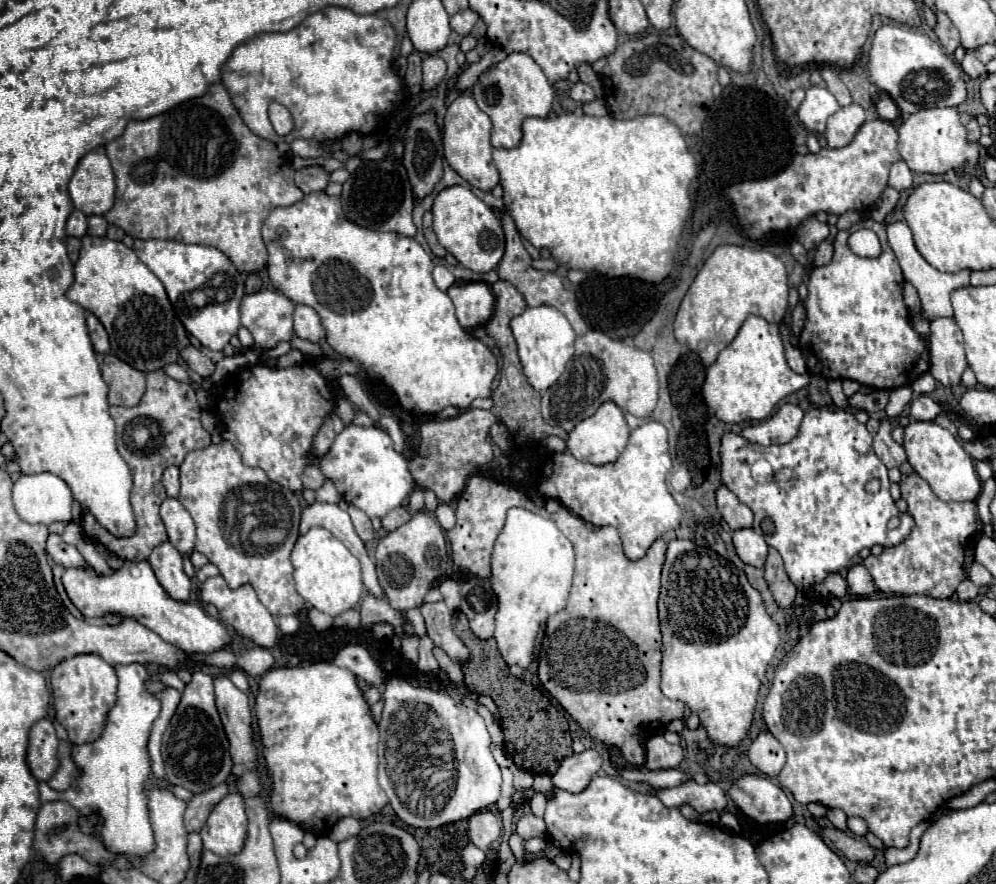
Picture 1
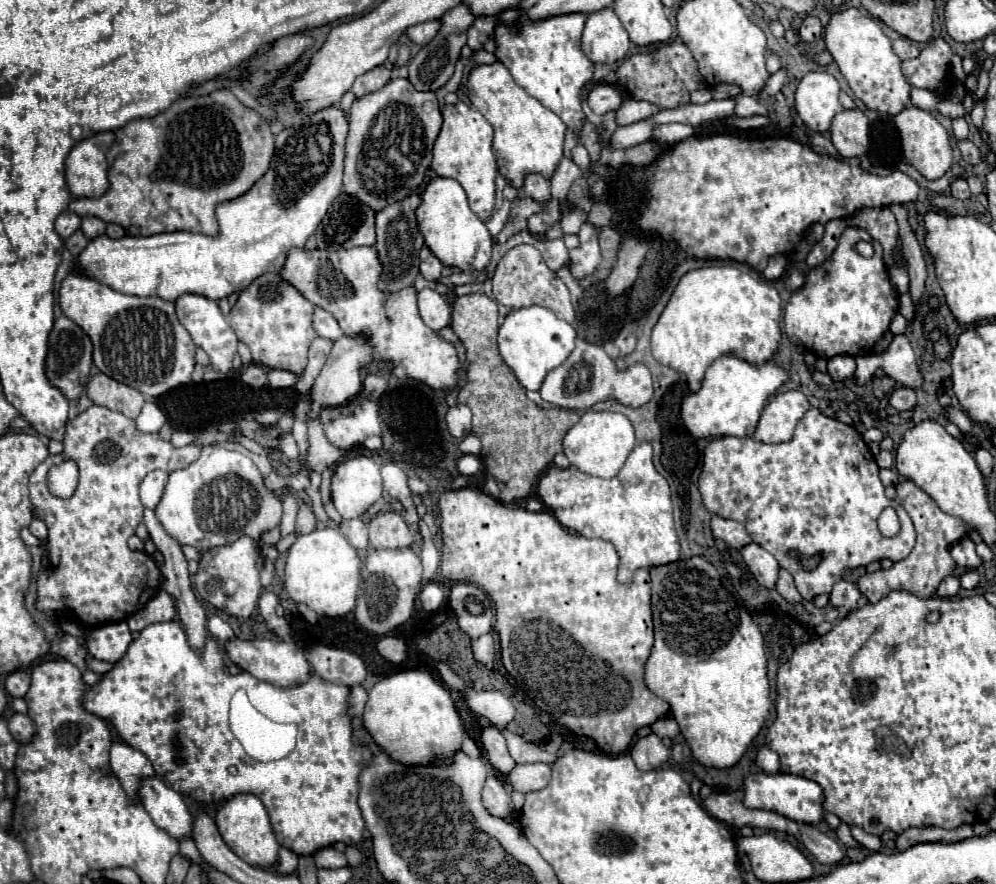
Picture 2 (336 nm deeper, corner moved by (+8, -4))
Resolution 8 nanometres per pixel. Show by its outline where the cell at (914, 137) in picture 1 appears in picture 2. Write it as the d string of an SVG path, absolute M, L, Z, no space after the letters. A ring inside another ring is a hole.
M907 107L903 109L903 113L893 117L899 135L901 135L901 147L903 147L903 155L905 161L911 163L925 179L939 179L943 177L949 167L951 167L951 143L949 143L949 135L945 131L945 127L927 111L919 109L919 107Z

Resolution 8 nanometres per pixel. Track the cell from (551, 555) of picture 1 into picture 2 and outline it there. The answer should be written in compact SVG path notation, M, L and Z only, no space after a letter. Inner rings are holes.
M491 633L475 639L471 643L471 647L473 647L473 655L475 655L477 661L481 661L481 663L491 663L493 661L493 657L495 657L495 643L493 643L493 635Z

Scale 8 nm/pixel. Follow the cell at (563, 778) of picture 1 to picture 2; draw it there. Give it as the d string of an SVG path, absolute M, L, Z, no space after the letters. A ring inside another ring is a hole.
M529 763L529 765L517 765L509 773L509 781L515 791L531 793L543 789L551 779L551 767L547 763Z

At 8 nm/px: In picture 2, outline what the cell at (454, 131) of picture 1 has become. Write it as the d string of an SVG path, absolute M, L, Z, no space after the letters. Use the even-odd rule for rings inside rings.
M463 101L455 103L455 105L443 105L441 115L443 115L443 127L441 127L441 133L433 147L431 169L439 177L451 177L451 179L459 181L467 193L471 211L481 221L487 221L491 217L493 205L495 205L493 181L497 175L497 161L491 151L493 129L475 107L465 105Z

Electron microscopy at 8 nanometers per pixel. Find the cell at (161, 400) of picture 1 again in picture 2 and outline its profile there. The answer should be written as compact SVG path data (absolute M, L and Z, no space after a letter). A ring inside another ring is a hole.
M91 405L75 419L67 423L65 439L63 439L63 453L49 455L29 477L29 491L31 503L35 507L35 515L45 521L49 529L47 537L47 551L51 567L39 575L37 593L39 601L37 607L47 611L55 617L71 617L81 621L83 625L95 627L93 623L107 623L107 621L123 621L129 615L143 609L143 605L159 591L161 573L155 561L141 551L131 551L127 547L127 539L135 535L137 525L143 523L143 503L139 501L139 483L143 477L155 469L161 471L177 471L189 467L201 455L201 445L187 445L175 447L171 441L163 441L159 433L143 433L137 429L135 419L125 419L123 413L111 411L101 405ZM73 459L79 467L79 485L69 499L59 499L49 493L47 489L47 471L51 465L61 461Z

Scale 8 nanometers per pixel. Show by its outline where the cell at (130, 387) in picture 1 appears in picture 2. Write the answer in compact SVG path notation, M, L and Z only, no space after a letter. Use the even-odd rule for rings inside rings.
M97 373L89 379L87 383L87 397L95 403L95 405L101 405L101 407L107 407L107 409L113 409L113 411L119 411L131 419L135 419L145 403L143 395L129 387L129 385L123 385L111 377L107 377L105 373Z

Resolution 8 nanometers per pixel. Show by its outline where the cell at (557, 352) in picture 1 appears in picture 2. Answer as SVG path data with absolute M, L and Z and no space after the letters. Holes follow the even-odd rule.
M531 305L511 311L499 327L499 355L513 369L515 377L527 391L537 391L549 371L563 365L575 347L575 329L559 319L551 309Z

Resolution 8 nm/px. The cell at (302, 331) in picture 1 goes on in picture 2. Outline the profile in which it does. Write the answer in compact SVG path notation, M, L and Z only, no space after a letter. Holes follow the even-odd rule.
M315 307L315 313L313 313L313 327L319 337L329 339L329 341L337 341L343 335L339 323L331 317L331 313L327 313L325 309L319 309L319 307Z

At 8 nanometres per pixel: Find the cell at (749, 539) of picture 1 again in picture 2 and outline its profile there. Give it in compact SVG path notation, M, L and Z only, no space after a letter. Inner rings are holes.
M749 543L741 549L741 557L747 563L749 571L753 573L753 577L763 585L763 587L775 587L777 581L777 573L779 573L779 565L775 561L775 557L765 551L761 545L757 543Z

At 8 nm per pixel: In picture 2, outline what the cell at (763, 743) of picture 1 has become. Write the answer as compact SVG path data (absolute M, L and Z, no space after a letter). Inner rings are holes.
M763 745L757 751L757 759L755 759L757 767L765 773L777 773L779 771L779 755L775 751L771 751L767 745Z

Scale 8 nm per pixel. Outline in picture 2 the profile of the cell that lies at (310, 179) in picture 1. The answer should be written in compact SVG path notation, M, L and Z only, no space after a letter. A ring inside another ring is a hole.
M331 107L311 115L301 117L295 125L285 127L275 137L275 157L269 171L235 201L225 201L217 205L215 217L219 221L219 235L209 239L199 233L161 233L151 237L121 237L109 239L107 235L89 241L83 253L77 257L77 265L87 271L89 277L99 279L103 285L137 297L161 297L165 301L175 301L183 293L199 293L209 299L223 299L235 291L247 289L263 273L279 273L291 247L303 247L311 233L315 233L319 221L325 217L331 201L341 193L343 183L343 157L345 157L345 137L347 137L347 117L341 109Z

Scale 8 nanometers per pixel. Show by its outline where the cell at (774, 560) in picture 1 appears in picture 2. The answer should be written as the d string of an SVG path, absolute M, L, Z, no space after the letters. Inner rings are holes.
M779 569L779 579L777 579L775 589L777 589L789 603L799 603L799 601L803 601L801 595L799 595L799 591L795 589L795 583L793 583L791 573L787 573L785 569Z

